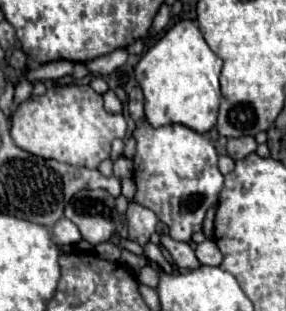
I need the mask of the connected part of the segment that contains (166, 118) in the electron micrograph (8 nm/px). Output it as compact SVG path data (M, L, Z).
M181 20L155 42L135 66L135 78L145 96L145 118L151 126L183 124L199 134L209 132L219 110L219 72L223 60L207 46L199 28L191 20Z

